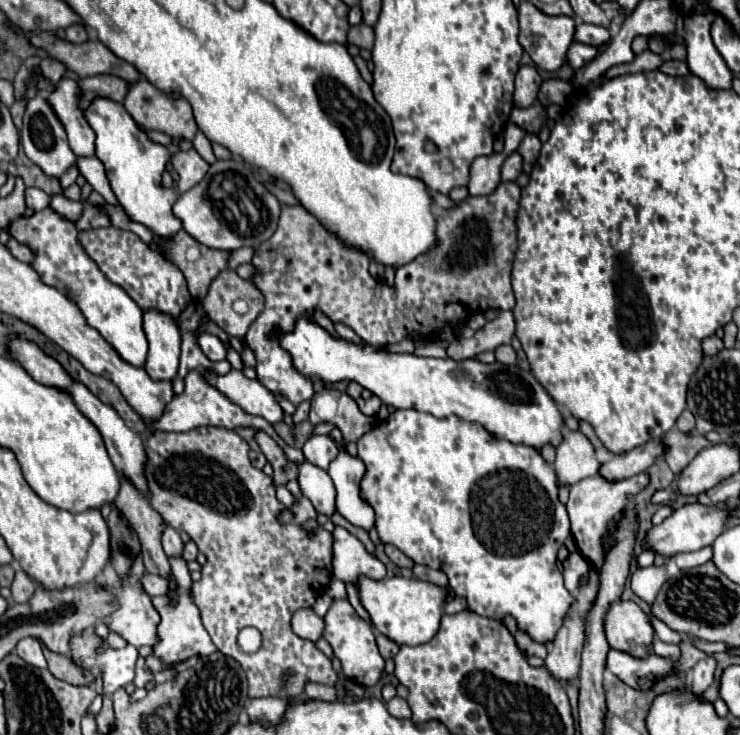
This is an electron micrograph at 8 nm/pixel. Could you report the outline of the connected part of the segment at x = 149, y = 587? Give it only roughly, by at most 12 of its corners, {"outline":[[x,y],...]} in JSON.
{"outline":[[144,573],[142,585],[150,597],[168,595],[168,575]]}

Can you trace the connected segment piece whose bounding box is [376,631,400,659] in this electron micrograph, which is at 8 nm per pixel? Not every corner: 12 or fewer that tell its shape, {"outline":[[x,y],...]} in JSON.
{"outline":[[376,631],[380,655],[390,659],[398,653],[398,645]]}

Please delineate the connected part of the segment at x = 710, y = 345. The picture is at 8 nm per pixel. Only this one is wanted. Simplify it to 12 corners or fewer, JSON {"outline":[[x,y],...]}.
{"outline":[[716,335],[704,339],[706,355],[716,355],[724,343]]}

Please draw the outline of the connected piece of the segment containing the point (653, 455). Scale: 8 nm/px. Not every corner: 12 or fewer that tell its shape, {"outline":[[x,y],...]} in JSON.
{"outline":[[652,439],[614,455],[600,475],[610,481],[650,469],[668,451]]}

